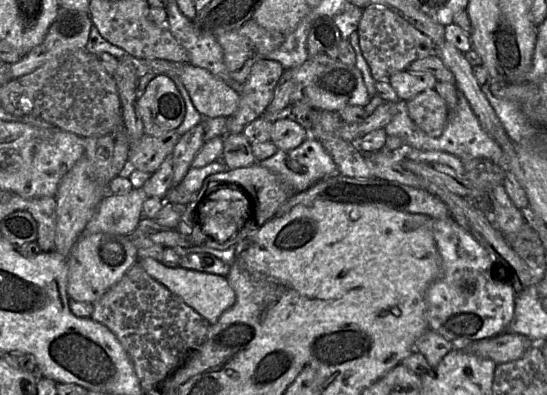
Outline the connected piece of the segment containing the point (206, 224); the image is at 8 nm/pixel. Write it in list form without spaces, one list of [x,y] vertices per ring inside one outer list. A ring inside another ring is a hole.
[[[209,186],[198,205],[198,218],[202,232],[222,243],[244,228],[250,218],[250,208],[240,191]]]

